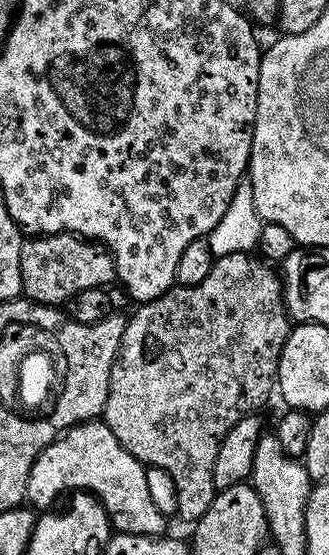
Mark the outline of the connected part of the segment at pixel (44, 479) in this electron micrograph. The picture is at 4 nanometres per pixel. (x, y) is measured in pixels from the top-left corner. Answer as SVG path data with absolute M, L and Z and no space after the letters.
M96 418L86 420L83 424L74 424L66 432L56 436L55 441L33 462L33 470L29 470L29 482L27 483L26 503L35 510L47 510L52 507L51 504L59 495L70 494L74 491L91 492L103 503L109 518L111 527L115 532L124 532L125 534L137 534L138 536L162 536L168 531L168 517L153 506L153 497L149 494L149 482L147 481L147 468L109 430L109 426L103 423L102 419Z

